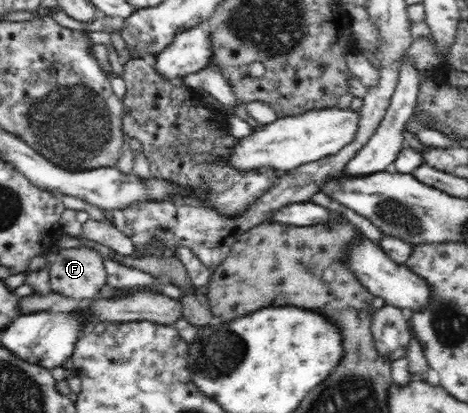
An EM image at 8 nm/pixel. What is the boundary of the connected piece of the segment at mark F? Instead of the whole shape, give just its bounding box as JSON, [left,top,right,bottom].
[49,247,107,300]

